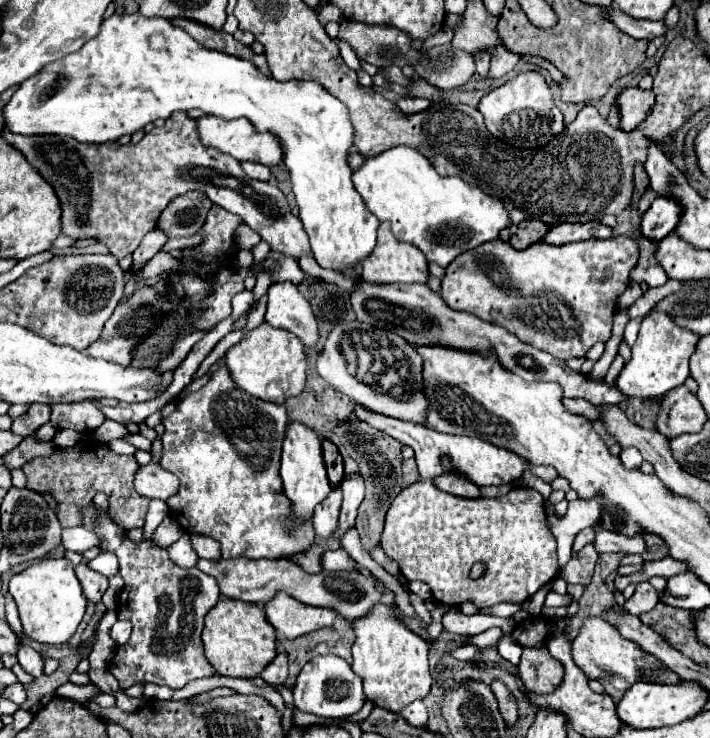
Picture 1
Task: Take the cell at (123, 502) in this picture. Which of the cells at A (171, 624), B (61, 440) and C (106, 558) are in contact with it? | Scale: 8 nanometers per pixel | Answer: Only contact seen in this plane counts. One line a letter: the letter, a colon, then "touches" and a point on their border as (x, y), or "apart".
A: touches (113, 520)
B: touches (70, 446)
C: apart

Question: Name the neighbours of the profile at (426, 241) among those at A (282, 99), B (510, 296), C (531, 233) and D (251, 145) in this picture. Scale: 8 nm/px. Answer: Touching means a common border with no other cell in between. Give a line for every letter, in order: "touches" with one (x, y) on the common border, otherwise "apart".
A: touches (363, 200)
B: touches (469, 250)
C: touches (502, 229)
D: apart

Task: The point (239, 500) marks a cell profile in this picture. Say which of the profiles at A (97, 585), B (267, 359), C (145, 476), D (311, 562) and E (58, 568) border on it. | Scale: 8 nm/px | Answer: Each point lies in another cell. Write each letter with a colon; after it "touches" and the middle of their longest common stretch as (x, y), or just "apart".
A: apart
B: touches (248, 391)
C: touches (175, 475)
D: touches (301, 550)
E: apart

